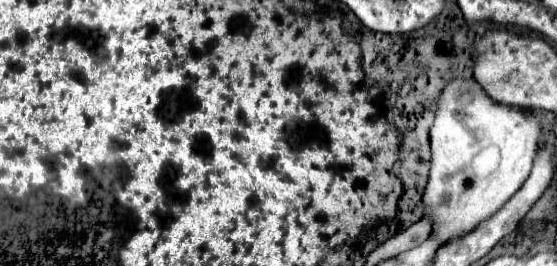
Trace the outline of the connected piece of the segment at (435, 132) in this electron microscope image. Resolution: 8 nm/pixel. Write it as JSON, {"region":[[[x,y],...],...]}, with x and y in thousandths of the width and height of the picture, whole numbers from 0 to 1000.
{"region":[[[817,297],[795,335],[774,477],[777,620],[756,741],[759,823],[774,831],[788,921],[849,868],[928,726],[953,650],[968,500],[961,432],[885,380],[853,297]]]}

